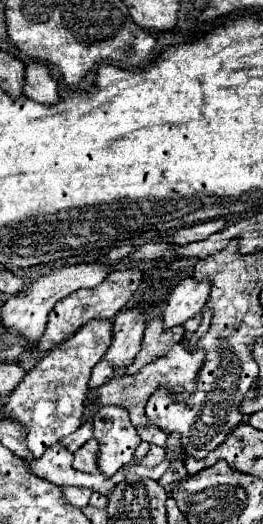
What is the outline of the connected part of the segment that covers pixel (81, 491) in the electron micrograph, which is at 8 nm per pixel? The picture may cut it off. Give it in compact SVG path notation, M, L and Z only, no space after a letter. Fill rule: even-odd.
M63 488L63 490L65 490L67 502L77 508L85 508L89 504L91 494L93 494L93 492L89 492L89 488Z

